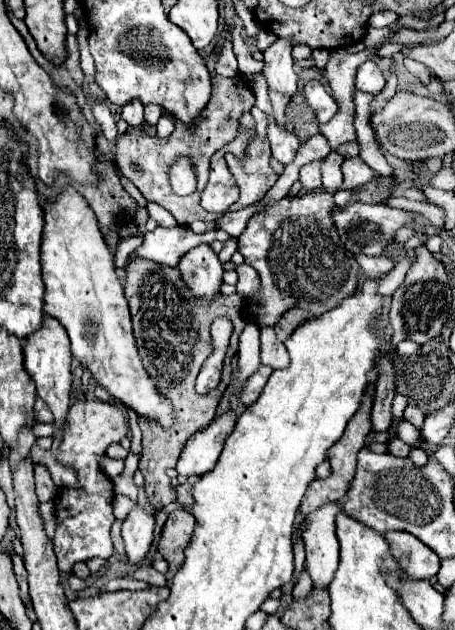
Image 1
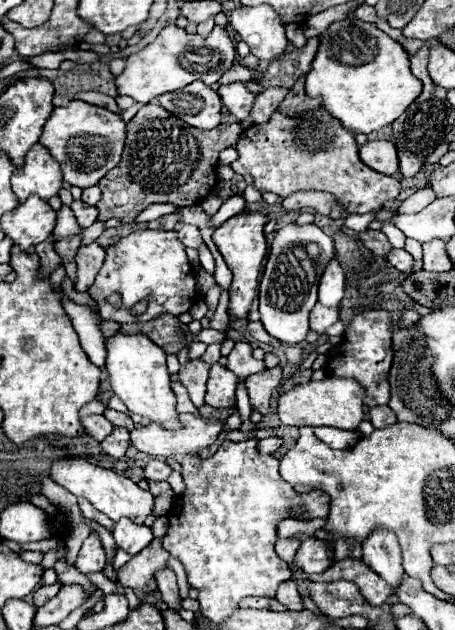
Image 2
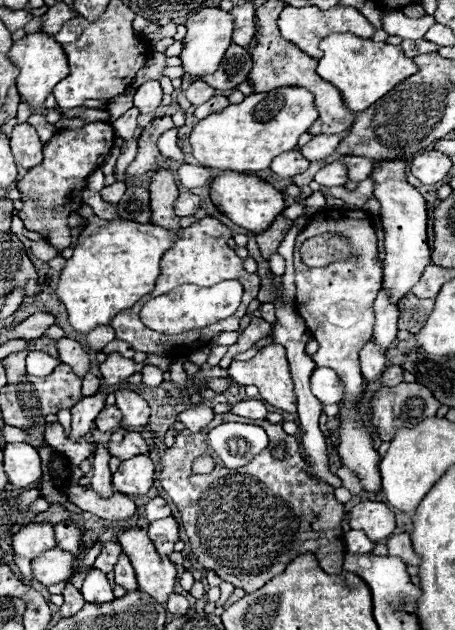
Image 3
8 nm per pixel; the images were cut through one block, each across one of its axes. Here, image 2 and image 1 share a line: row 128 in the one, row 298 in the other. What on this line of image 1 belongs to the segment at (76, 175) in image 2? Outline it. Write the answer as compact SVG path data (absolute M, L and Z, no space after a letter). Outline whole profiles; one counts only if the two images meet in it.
M66 186L54 200L44 200L44 230L42 230L42 244L40 244L40 266L42 266L42 280L46 286L44 292L44 310L48 316L54 316L68 332L72 342L72 356L86 366L94 380L106 388L116 400L130 406L134 412L146 418L156 418L164 428L172 424L172 406L164 396L156 392L148 374L144 374L144 366L140 364L138 348L132 334L132 322L128 312L128 300L124 298L124 286L116 276L114 256L104 242L104 236L98 228L98 220L88 206L88 202L70 186Z

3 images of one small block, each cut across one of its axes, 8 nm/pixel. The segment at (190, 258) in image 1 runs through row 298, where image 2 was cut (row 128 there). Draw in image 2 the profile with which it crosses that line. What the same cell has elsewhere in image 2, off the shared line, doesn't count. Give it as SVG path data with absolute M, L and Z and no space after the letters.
M192 82L176 92L160 94L158 104L194 128L210 130L220 124L220 96L204 82Z

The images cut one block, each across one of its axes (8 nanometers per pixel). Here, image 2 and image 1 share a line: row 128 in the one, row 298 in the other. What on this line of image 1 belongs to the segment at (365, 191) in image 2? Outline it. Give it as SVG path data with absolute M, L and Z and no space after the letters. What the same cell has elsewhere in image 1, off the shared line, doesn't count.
M310 190L296 198L282 198L274 202L266 212L256 214L250 218L246 230L238 236L238 252L246 258L246 264L258 272L260 290L246 298L244 314L256 326L274 326L284 312L292 308L304 308L314 318L326 314L328 310L336 308L344 298L356 292L356 284L360 280L360 264L356 262L354 254L342 244L336 224L330 216L334 200L324 190Z

